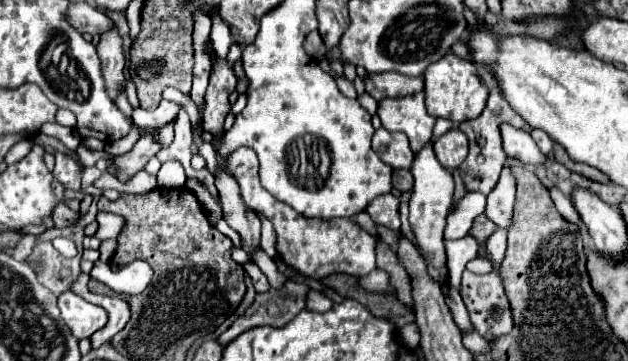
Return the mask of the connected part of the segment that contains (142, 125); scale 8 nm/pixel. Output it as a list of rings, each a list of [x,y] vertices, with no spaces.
[[[161,101],[161,105],[149,113],[149,115],[141,115],[141,107],[133,109],[133,123],[139,127],[139,129],[163,129],[169,121],[173,121],[173,117],[177,115],[179,111],[179,105],[173,103],[173,101]]]

